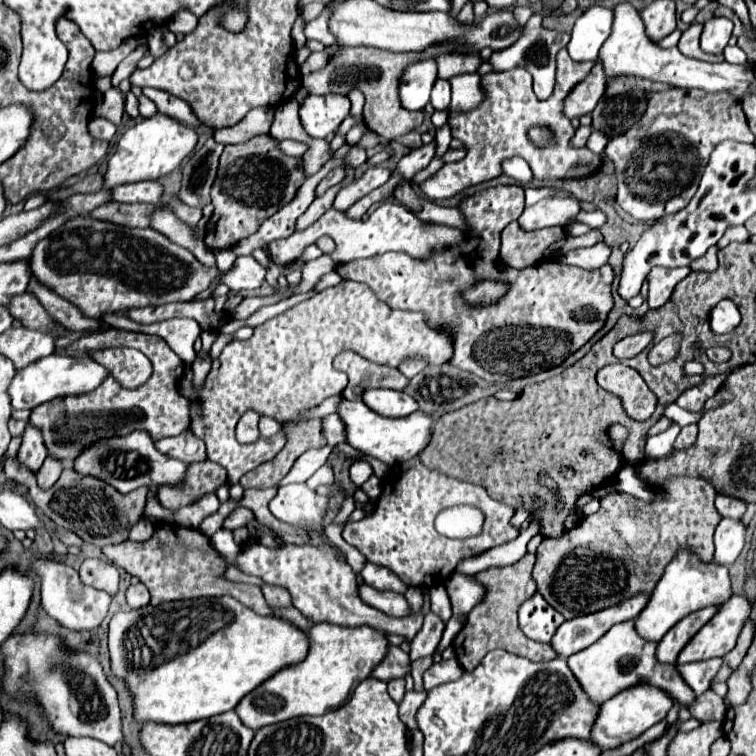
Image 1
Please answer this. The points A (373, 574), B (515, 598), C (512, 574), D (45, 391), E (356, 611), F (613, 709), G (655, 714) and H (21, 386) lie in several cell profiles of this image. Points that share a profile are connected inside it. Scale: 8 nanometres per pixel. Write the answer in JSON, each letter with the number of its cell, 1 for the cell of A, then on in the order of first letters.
{"A":1,"B":2,"C":2,"D":3,"E":4,"F":5,"G":5,"H":3}

